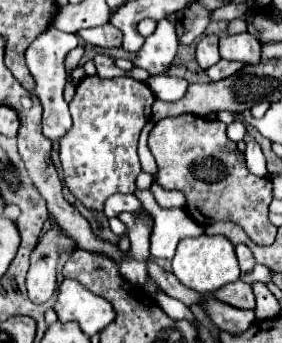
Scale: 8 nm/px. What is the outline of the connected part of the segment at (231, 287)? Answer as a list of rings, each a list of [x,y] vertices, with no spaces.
[[[234,281],[218,291],[214,291],[214,299],[220,299],[222,303],[234,305],[238,309],[254,309],[254,293],[252,287],[246,285],[244,281]]]

